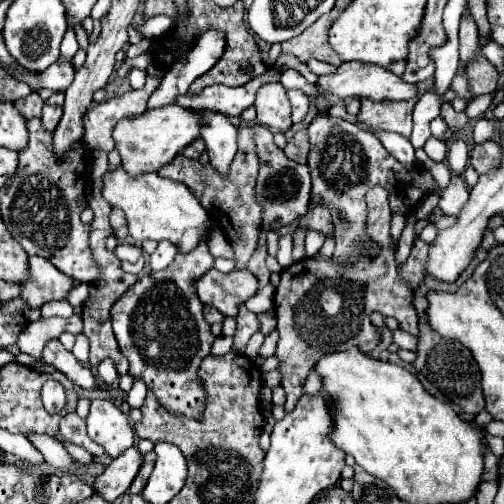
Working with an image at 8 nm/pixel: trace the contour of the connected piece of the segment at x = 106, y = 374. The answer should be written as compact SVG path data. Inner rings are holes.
M109 358L103 360L97 367L97 370L98 378L107 387L110 386L118 378L117 370Z

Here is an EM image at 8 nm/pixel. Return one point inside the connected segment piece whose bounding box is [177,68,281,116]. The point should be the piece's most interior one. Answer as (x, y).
(230, 101)

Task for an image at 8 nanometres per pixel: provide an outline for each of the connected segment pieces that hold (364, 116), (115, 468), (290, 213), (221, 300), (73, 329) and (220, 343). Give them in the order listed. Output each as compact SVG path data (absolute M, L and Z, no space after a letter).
M359 98L361 108L357 114L357 122L363 128L373 128L373 130L385 130L385 132L397 132L405 138L411 136L413 130L413 120L411 112L413 106L419 98L411 100L383 100L383 102L373 102L369 98Z
M131 446L121 456L117 456L101 476L95 478L95 492L101 494L107 502L113 502L117 496L127 492L133 478L137 476L139 466L141 466L141 452Z
M253 124L253 140L259 156L259 176L257 176L257 188L255 188L255 200L261 204L263 210L263 230L277 232L281 226L295 222L305 214L311 202L311 176L309 168L305 164L297 164L289 160L281 148L275 146L273 134L267 130L267 126Z
M211 268L195 282L197 296L205 306L215 306L225 316L235 316L237 306L257 292L257 278L249 270L219 272Z
M73 314L71 318L61 318L61 316L53 316L47 320L41 318L41 320L28 323L22 328L17 344L19 344L21 352L41 358L41 350L49 338L57 338L63 332L79 334L81 330L83 330L83 320L77 314Z
M219 336L219 338L215 338L215 342L213 342L213 346L211 346L211 352L209 352L209 356L223 356L223 354L227 354L229 350L231 350L231 346L233 346L233 338L229 338L229 336Z

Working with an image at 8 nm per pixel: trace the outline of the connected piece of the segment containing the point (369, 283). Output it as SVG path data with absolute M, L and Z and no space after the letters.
M373 186L367 190L365 194L365 202L367 202L367 226L365 232L369 236L369 242L379 246L379 252L375 256L365 256L365 254L357 254L355 258L351 258L351 262L345 264L337 264L333 258L323 258L321 252L317 252L311 258L305 258L297 264L291 264L289 268L281 270L281 280L279 286L275 290L275 316L277 316L277 330L279 330L279 342L277 342L277 350L275 356L279 360L279 374L281 374L281 386L287 394L287 402L285 402L285 412L289 414L297 400L303 394L303 382L309 376L309 372L313 370L315 362L327 354L327 350L331 348L331 352L339 352L339 350L347 350L351 346L359 346L363 352L373 352L379 342L381 342L381 332L371 324L369 316L371 312L381 312L385 316L393 316L399 324L401 330L415 334L417 336L417 312L411 306L411 288L409 284L401 282L397 276L397 262L395 262L395 246L393 246L393 238L391 238L391 208L389 208L389 198L387 198L387 190L383 186Z

